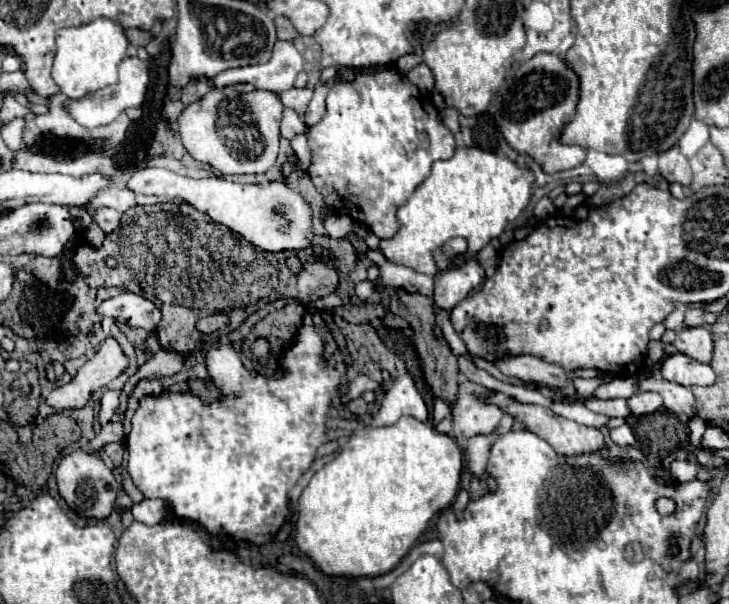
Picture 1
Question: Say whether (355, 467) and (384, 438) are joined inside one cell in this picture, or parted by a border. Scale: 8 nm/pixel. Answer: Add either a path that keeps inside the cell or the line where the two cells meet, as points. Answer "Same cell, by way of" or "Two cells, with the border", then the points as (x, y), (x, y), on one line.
Same cell, by way of (371, 455)

